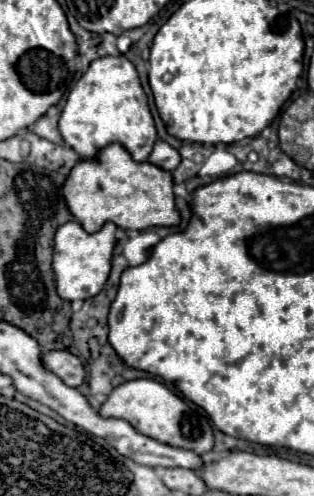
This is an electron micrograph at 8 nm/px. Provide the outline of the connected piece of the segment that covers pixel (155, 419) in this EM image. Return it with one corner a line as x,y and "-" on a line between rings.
151,378
129,380
129,382
119,384
119,388
113,388
113,392
103,402
99,414
103,418
111,418
111,416
123,418
137,432
141,432
153,440
159,440
163,444
191,450
199,456
213,448
213,430
209,426
205,412
197,406
191,408
189,402
175,396
167,386
163,386
161,382
151,380

